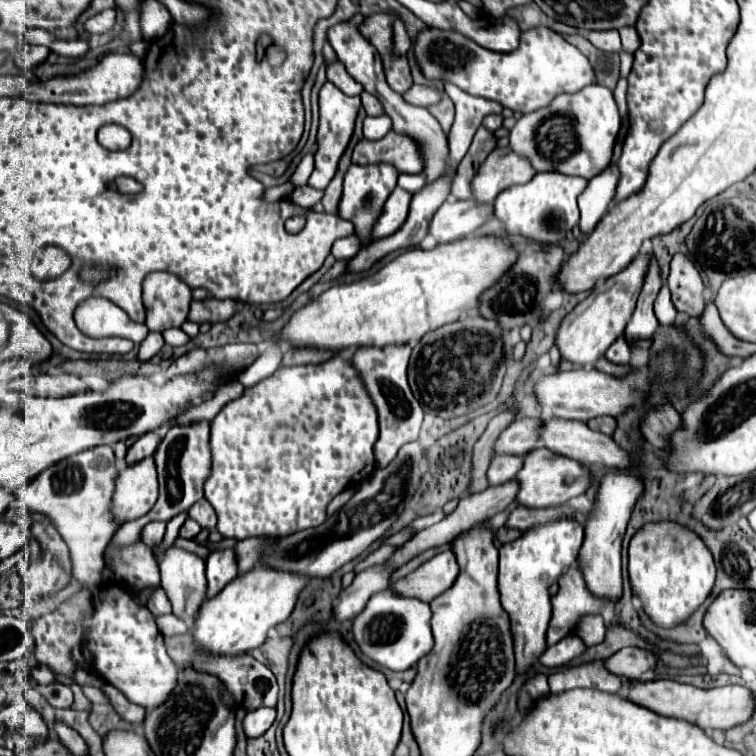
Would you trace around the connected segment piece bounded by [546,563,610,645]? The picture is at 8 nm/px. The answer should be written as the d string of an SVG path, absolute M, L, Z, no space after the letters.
M572 565L560 579L560 591L552 597L552 619L546 633L546 643L554 645L572 633L578 621L586 615L600 615L610 601L606 597L596 597L590 593L580 565Z

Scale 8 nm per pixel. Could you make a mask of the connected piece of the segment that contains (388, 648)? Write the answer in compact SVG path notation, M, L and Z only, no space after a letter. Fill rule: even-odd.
M384 589L380 593L374 593L364 611L356 615L352 623L354 641L366 657L380 663L382 667L392 671L406 671L416 665L418 659L422 659L434 645L430 617L432 613L428 603L412 597L402 597L392 589Z

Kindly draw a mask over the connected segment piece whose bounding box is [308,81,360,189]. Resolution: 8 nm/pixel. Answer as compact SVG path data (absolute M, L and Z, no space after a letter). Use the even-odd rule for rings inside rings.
M326 81L324 87L320 89L318 103L320 103L318 151L316 151L316 157L314 157L314 171L312 171L310 179L308 179L308 185L314 187L314 189L326 189L328 183L332 181L332 177L336 175L338 161L340 161L340 157L342 157L350 137L352 137L354 121L356 121L356 115L358 115L358 109L360 109L360 97L348 97L334 83Z

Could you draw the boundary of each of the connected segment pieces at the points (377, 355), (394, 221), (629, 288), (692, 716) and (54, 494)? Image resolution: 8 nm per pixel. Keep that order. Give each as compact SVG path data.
M390 345L386 349L358 349L352 357L352 365L364 381L364 387L378 411L380 437L374 447L376 467L386 467L404 443L416 441L422 425L422 407L414 399L406 381L406 367L410 359L410 345Z
M394 189L384 205L384 211L380 215L380 219L374 223L372 233L370 233L370 241L382 239L392 235L394 231L398 231L398 227L402 225L402 221L406 219L408 213L408 205L410 205L410 193L406 193L404 189Z
M652 253L636 255L626 269L600 283L582 303L576 305L574 311L570 311L564 317L556 335L556 345L560 347L562 359L578 363L584 369L592 369L594 361L602 357L604 351L624 333L626 321L634 311L636 299L640 295L646 273L650 269L650 261L652 261Z
M648 681L648 683L634 683L630 687L630 697L632 703L644 705L646 709L664 715L664 717L674 717L674 719L684 719L688 723L694 723L702 729L730 729L740 723L746 723L752 715L754 709L754 699L752 693L746 687L740 685L726 685L726 687L716 687L716 689L700 689L694 685L682 685L676 681Z
M102 445L54 463L20 491L20 501L24 501L30 511L44 513L52 519L70 549L72 575L88 588L98 587L99 581L101 585L105 567L103 553L110 537L114 535L114 529L118 529L118 525L110 521L114 473L116 465L112 447Z

